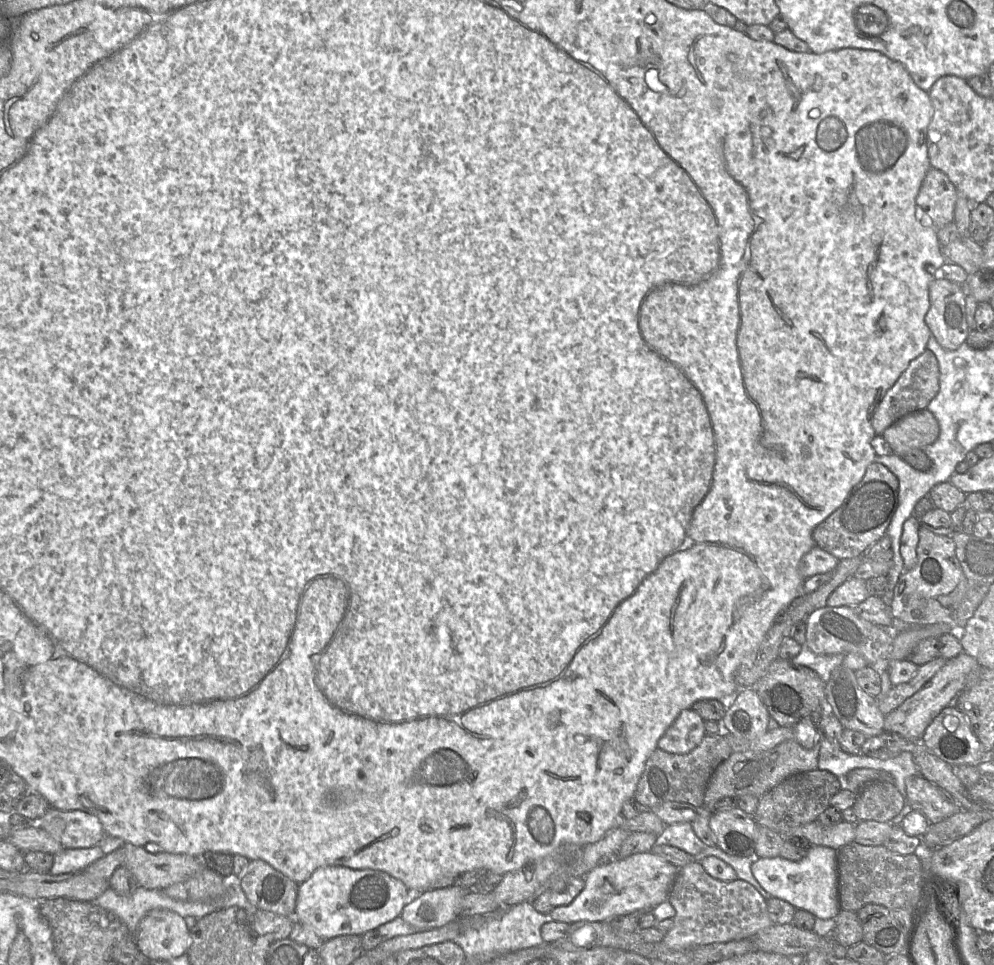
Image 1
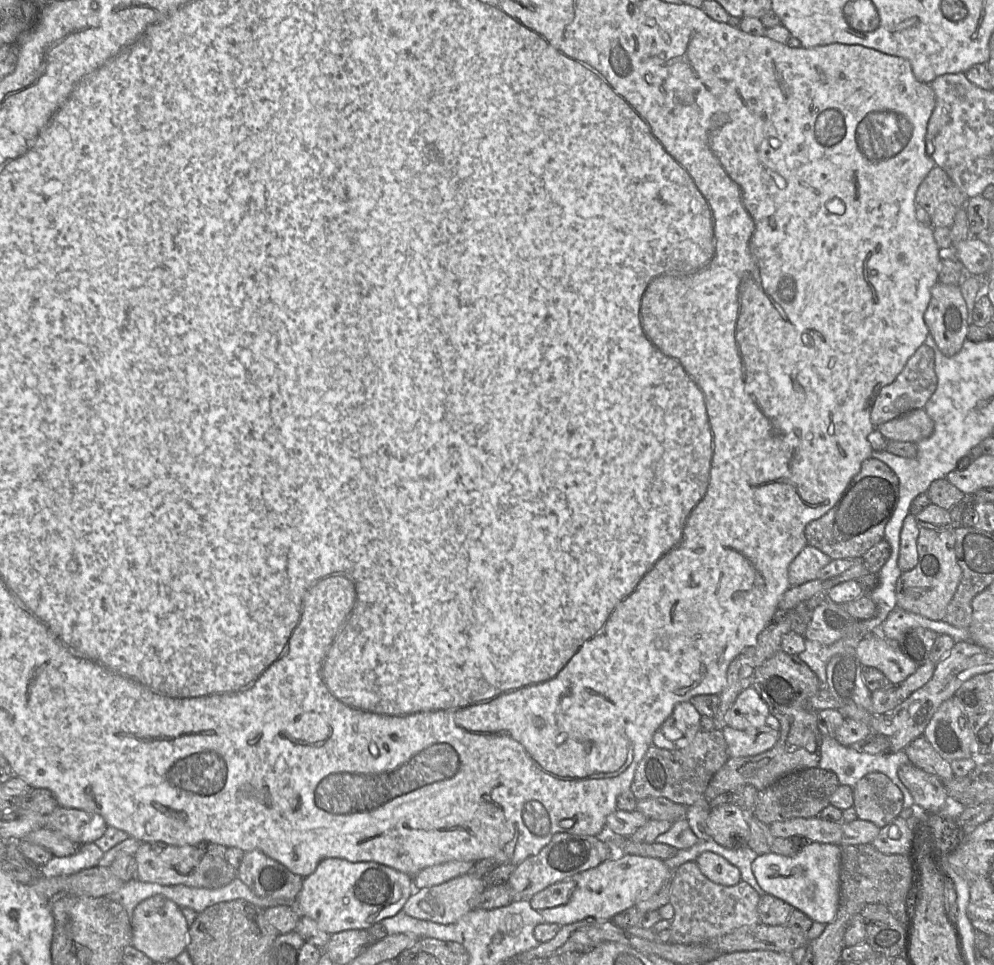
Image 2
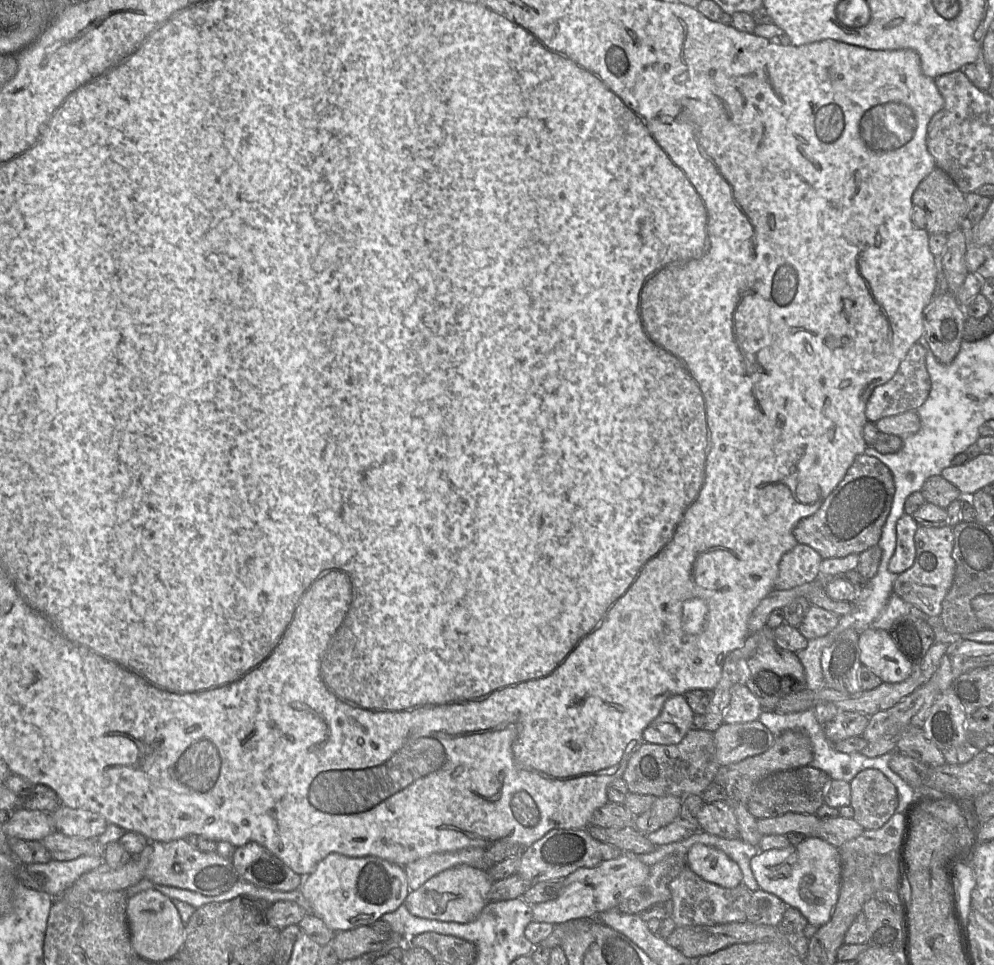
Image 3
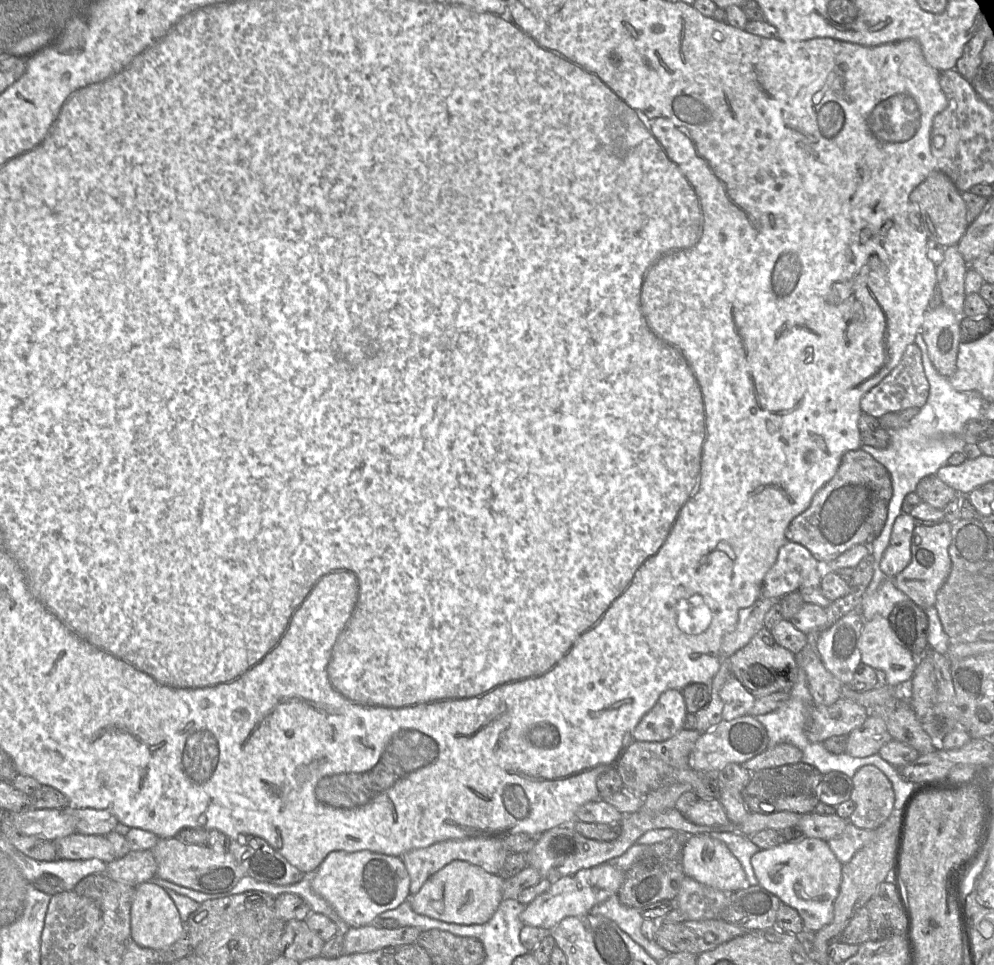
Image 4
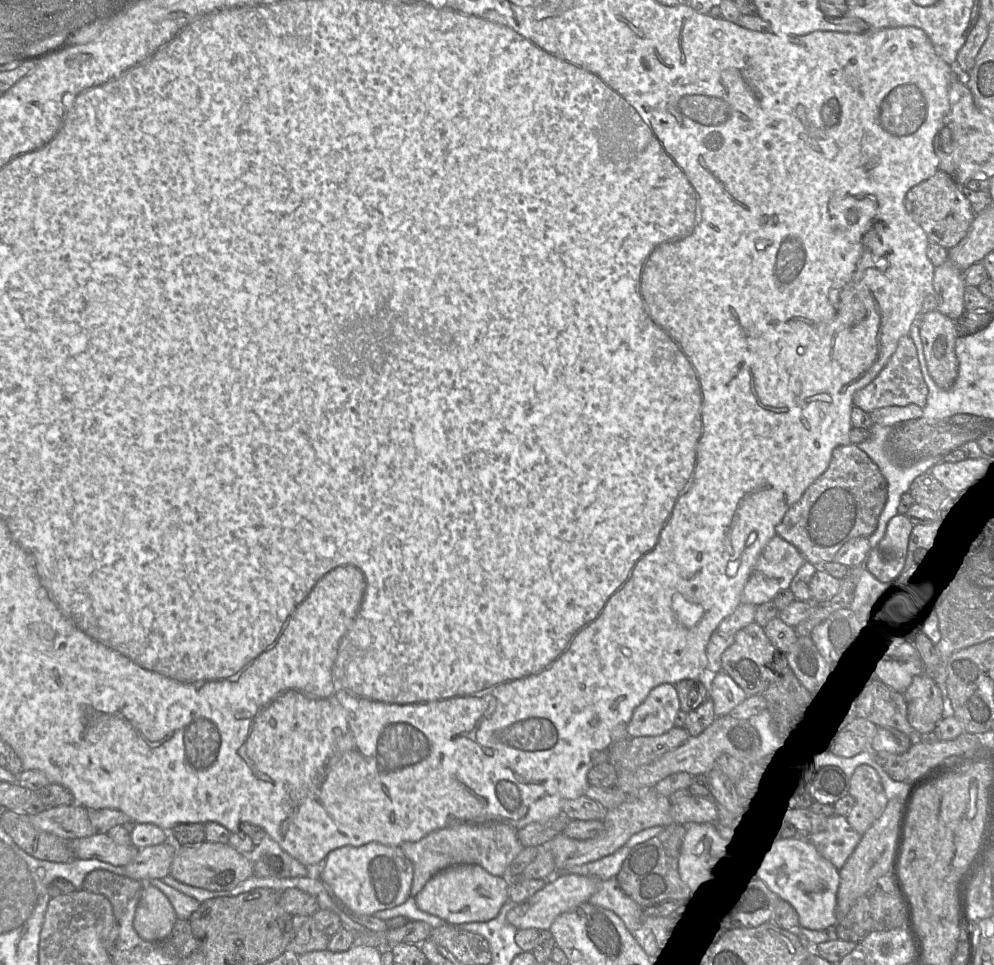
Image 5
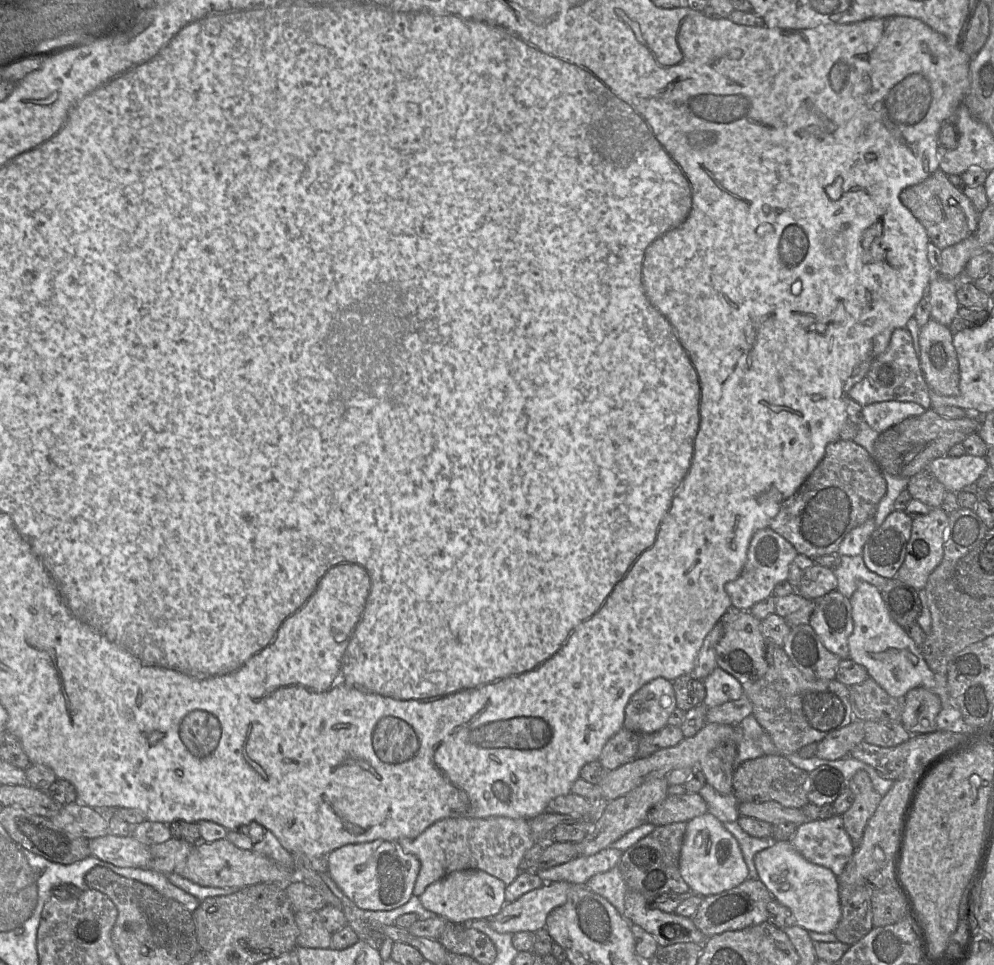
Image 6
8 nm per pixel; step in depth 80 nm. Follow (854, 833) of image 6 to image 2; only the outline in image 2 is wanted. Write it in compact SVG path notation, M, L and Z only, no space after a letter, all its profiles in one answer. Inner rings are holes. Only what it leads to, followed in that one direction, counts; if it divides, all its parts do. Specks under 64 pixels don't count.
M871 772L853 787L853 806L857 817L883 828L899 816L903 809L903 794L884 773Z

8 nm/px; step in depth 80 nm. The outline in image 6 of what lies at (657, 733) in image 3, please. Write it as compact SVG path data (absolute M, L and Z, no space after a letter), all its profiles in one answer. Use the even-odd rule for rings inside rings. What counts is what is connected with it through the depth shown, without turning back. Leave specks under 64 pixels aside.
M662 677L655 678L629 699L624 727L641 734L655 733L668 725L669 716L676 707L672 682Z

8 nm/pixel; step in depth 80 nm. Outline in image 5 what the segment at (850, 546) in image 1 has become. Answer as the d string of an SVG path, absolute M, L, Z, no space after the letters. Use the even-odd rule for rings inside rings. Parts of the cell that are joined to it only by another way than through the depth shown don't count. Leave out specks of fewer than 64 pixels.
M857 445L834 449L828 468L804 491L776 526L776 534L794 545L816 566L834 560L838 550L856 537L870 537L888 499L888 482L879 467Z

